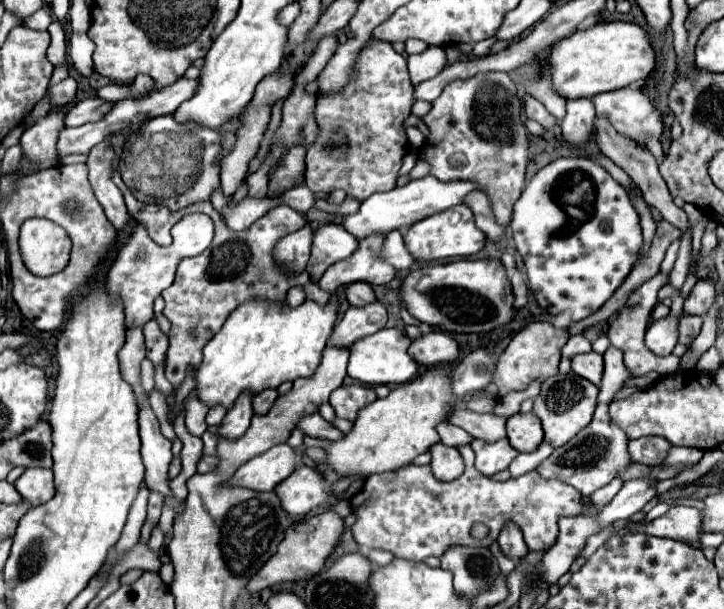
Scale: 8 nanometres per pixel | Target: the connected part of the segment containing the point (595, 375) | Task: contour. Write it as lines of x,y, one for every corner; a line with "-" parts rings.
582,353
582,355
574,355
572,357
572,371
588,381
592,381
594,385
600,385
602,379
602,355
598,353

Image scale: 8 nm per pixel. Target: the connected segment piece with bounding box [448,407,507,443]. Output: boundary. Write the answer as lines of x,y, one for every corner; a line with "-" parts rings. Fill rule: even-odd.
456,407
452,409
452,413
448,415
448,421
462,427
464,431
468,431
472,437
484,439
488,443
498,441
506,437
506,417
498,417
498,415
482,415
482,413
472,413
464,407

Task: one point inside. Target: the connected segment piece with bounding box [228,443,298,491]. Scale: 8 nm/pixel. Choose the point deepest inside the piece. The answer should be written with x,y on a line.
264,472

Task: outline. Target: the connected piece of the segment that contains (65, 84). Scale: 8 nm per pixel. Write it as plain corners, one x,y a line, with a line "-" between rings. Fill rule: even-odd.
66,77
60,83
50,87
50,103
52,107
64,107
68,103
74,101
76,97
76,79
74,77

